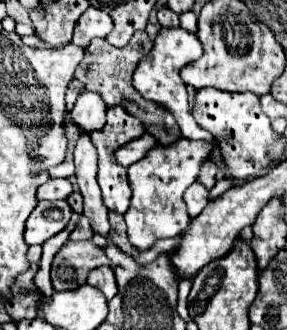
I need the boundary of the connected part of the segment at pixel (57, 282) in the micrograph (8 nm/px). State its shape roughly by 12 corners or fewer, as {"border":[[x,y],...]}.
{"border":[[66,241],[52,263],[56,291],[110,265],[92,241]]}

